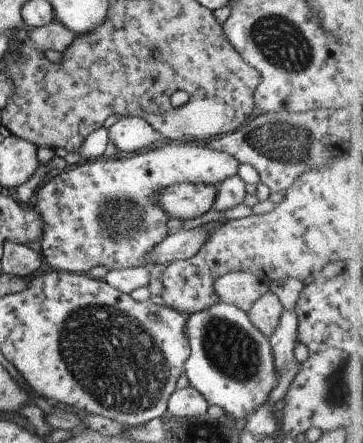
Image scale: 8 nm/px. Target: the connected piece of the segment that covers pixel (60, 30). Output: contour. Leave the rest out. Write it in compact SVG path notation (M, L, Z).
M54 20L51 24L45 24L40 28L27 28L30 43L34 45L43 55L45 49L62 51L73 41L76 33L67 29L61 22Z

